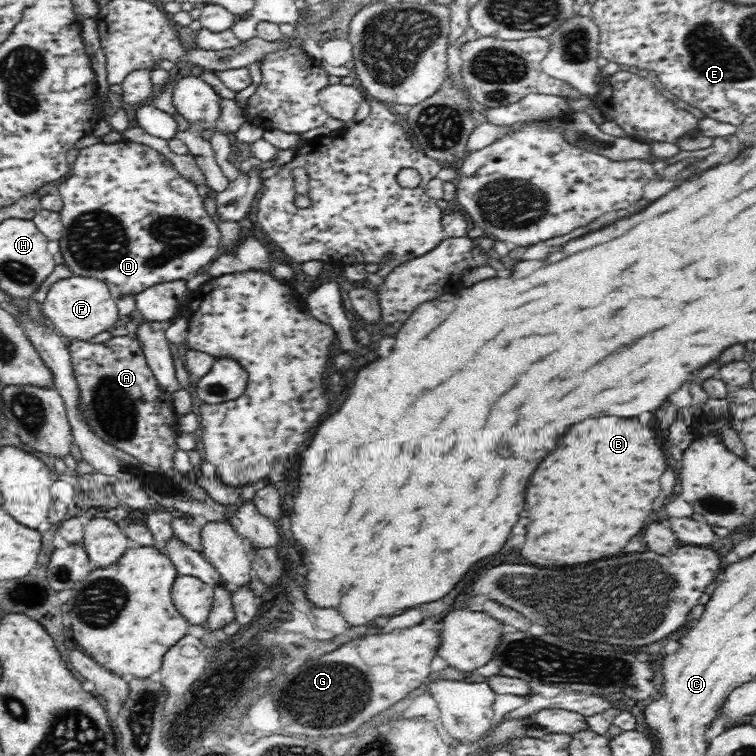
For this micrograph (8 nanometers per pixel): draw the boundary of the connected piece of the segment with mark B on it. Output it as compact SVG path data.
M600 416L596 420L576 422L560 440L560 448L550 452L540 468L528 482L526 510L530 512L528 540L522 554L532 564L580 564L606 558L620 552L630 536L638 534L652 512L652 502L660 496L660 476L668 470L664 450L650 424L642 424L638 418L624 416Z

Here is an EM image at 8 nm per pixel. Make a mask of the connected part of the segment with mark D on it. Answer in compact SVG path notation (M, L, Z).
M100 142L79 150L79 155L69 170L69 174L57 186L61 197L63 208L59 212L62 215L63 229L59 245L63 254L63 262L68 265L74 275L92 277L104 281L114 298L118 298L122 293L142 292L155 284L175 281L178 279L189 279L194 274L204 270L220 254L221 232L218 225L211 219L210 214L204 210L204 198L206 189L195 186L182 178L182 175L172 166L166 165L163 157L158 151L144 144L136 142Z

